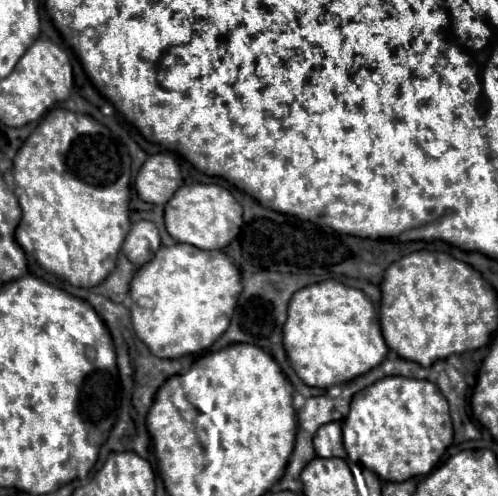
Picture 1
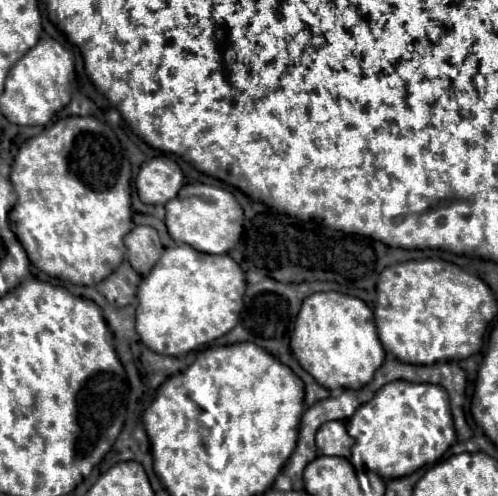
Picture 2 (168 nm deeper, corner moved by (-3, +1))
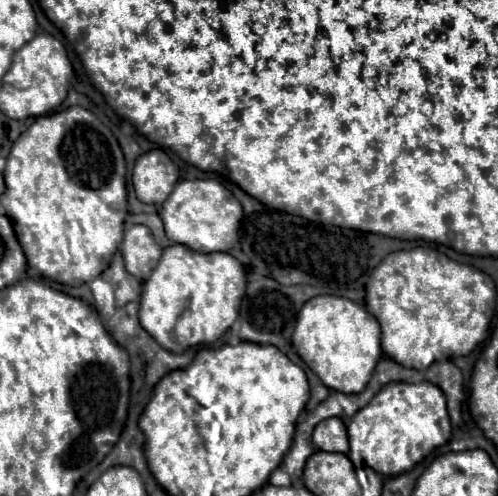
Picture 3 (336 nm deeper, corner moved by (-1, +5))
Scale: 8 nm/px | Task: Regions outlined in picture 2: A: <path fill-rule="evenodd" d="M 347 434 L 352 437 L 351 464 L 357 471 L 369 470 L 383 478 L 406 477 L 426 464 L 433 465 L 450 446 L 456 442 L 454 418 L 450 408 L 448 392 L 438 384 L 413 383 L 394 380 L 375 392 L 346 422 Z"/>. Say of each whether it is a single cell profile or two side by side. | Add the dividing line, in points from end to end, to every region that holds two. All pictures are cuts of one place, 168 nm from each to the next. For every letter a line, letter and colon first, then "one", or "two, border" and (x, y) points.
A: one

